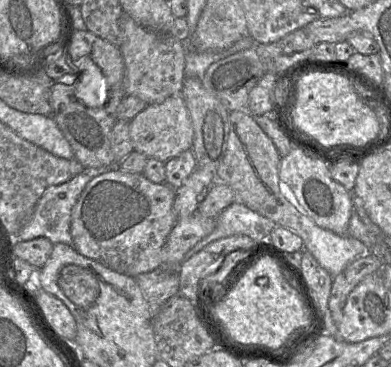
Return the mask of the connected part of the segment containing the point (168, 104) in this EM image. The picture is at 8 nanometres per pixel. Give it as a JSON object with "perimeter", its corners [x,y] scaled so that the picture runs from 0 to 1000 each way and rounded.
{"perimeter":[[[437,262],[414,281],[379,283],[332,330],[343,409],[414,441],[491,406],[496,351],[468,264]]]}

